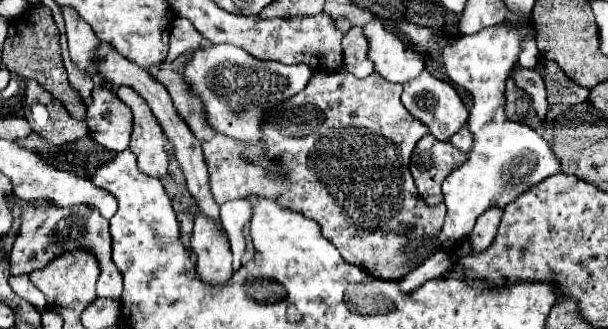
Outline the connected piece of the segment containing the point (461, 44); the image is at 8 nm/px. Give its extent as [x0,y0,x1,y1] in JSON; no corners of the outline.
[420,23,562,261]

